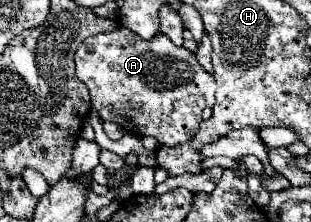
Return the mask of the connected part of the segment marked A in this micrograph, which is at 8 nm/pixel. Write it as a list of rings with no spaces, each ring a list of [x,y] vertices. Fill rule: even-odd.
[[[118,27],[112,33],[102,33],[96,37],[88,37],[76,51],[76,75],[88,87],[92,97],[92,107],[100,113],[102,121],[112,121],[122,129],[134,135],[150,135],[160,145],[180,145],[188,143],[192,135],[198,131],[202,121],[202,109],[214,105],[216,83],[214,77],[196,61],[194,53],[176,47],[164,33],[154,35],[152,39],[142,39],[134,31],[126,27]]]

